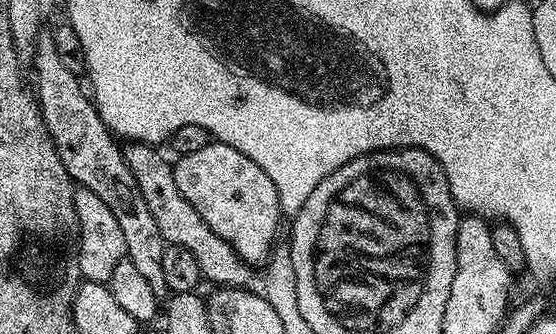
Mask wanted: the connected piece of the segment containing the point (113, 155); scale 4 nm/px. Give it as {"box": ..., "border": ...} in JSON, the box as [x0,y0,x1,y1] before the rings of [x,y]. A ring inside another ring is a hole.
{"box":[32,28,169,297],"border":[[[51,28],[40,29],[32,63],[35,83],[33,86],[40,105],[40,114],[63,167],[77,186],[93,191],[94,195],[110,208],[118,227],[122,228],[127,260],[143,275],[152,293],[158,297],[167,296],[169,292],[162,270],[162,251],[166,243],[161,239],[154,215],[150,214],[148,204],[141,197],[121,146],[106,128],[92,99],[85,90],[82,91],[79,76],[63,66],[58,51],[54,48]]]}

